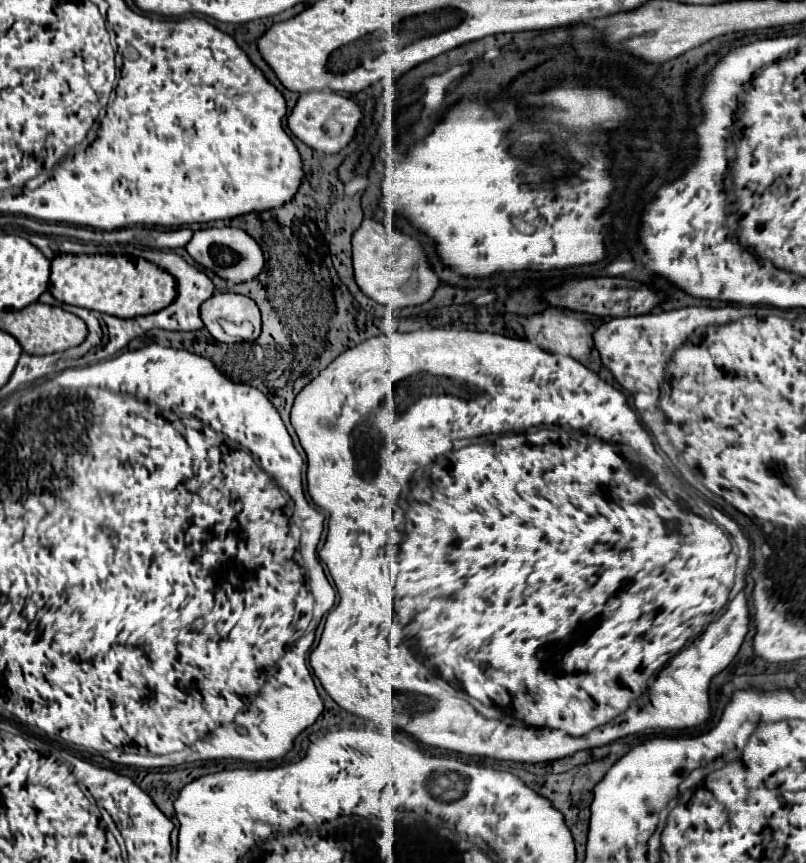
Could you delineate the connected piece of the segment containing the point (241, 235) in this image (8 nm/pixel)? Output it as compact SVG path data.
M213 227L213 229L199 229L193 233L193 239L185 245L189 255L201 263L205 269L213 271L215 275L223 277L229 283L241 283L257 277L265 265L261 247L253 237L247 237L243 229L235 227Z

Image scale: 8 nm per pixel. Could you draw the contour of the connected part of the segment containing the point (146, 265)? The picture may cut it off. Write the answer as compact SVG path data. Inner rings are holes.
M63 253L51 261L51 295L69 305L87 307L115 317L137 317L161 311L177 293L175 279L155 263L125 255L73 255Z

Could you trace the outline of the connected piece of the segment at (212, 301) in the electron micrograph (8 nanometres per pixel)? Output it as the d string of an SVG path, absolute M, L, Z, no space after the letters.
M215 293L213 297L209 297L201 305L201 319L203 319L207 331L217 341L223 341L223 343L235 343L241 339L229 337L221 329L219 319L227 319L237 325L243 321L249 321L255 327L255 337L259 335L259 327L261 327L261 317L259 317L259 309L257 309L255 301L245 295L237 295L237 293Z

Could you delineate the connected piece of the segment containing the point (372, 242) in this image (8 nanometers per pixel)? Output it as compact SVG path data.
M363 219L361 227L353 235L353 269L359 289L369 299L383 303L389 309L427 303L439 287L439 279L429 267L427 257L421 251L421 243L375 219Z

